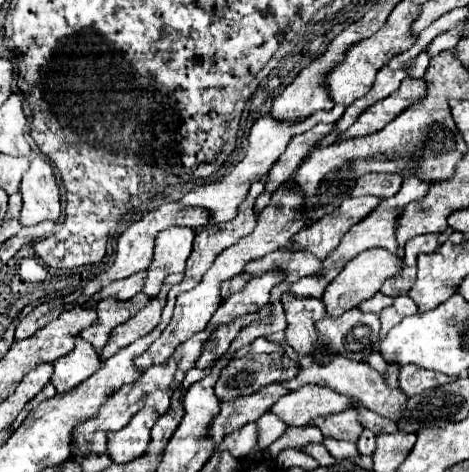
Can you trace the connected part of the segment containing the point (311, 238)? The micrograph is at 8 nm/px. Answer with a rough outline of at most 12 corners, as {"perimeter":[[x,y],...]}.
{"perimeter":[[350,197],[290,239],[318,259],[380,199]]}

